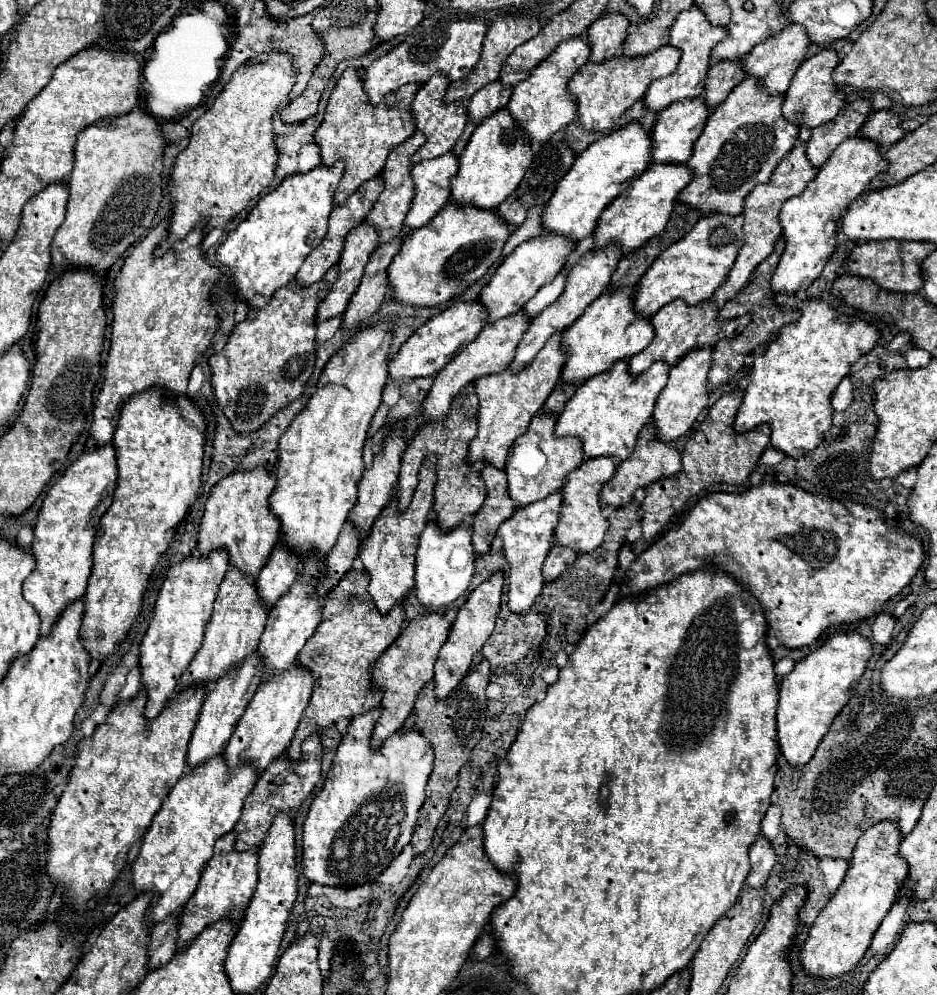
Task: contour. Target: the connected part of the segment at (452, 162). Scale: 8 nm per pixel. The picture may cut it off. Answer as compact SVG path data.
M447 151L435 159L421 161L413 167L411 175L415 181L415 197L405 225L409 225L411 229L419 229L449 203L451 179L457 175L457 171L459 159L453 151Z

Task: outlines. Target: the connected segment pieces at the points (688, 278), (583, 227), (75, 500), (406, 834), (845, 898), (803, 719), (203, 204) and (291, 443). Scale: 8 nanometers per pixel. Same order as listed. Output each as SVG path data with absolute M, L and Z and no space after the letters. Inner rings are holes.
M709 215L699 221L681 241L665 249L641 277L635 295L635 311L643 317L655 315L663 305L683 299L697 305L709 299L727 279L729 269L743 245L743 215Z
M639 121L593 141L567 171L555 197L543 209L543 231L581 241L593 233L603 209L651 165L651 137Z
M113 443L89 447L85 453L81 453L69 467L67 471L53 483L53 487L47 491L41 511L37 515L35 523L35 539L31 545L31 551L35 555L35 569L31 575L23 581L23 597L39 611L41 615L41 635L47 635L51 627L55 625L59 613L63 607L73 603L75 599L85 595L87 581L93 569L93 541L95 533L99 529L99 519L103 513L109 509L113 501L113 493L117 487L117 457L115 457L115 447Z
M375 707L363 715L351 719L347 733L343 735L325 785L313 799L303 825L303 871L311 883L357 887L373 883L377 875L403 851L411 841L417 813L425 801L425 785L433 767L433 747L417 729L399 729L383 741L379 749L371 747L371 733L379 721L381 707Z
M881 821L867 829L857 841L849 871L841 887L817 915L809 937L801 949L801 963L811 979L829 979L843 975L863 959L871 937L897 901L897 893L909 875L909 865L899 857L901 831L897 821Z
M835 633L829 635L819 649L801 659L787 677L783 677L777 705L777 733L781 753L789 765L797 767L813 757L829 725L849 703L849 693L853 693L855 683L863 675L871 657L873 647L861 633Z
M271 51L267 53L267 59L263 61L247 61L243 63L229 79L225 89L217 95L215 103L203 113L191 129L191 139L189 145L177 155L171 179L169 179L169 193L173 201L173 217L169 225L169 237L165 243L175 243L177 239L183 239L191 227L197 223L205 221L207 227L205 231L211 231L233 217L239 215L247 207L247 203L255 197L261 195L263 189L267 189L273 181L277 161L279 161L279 151L275 145L273 137L273 115L277 113L279 105L287 99L291 93L293 85L297 81L297 73L293 67L293 61L287 53Z
M381 319L377 325L355 333L329 359L319 377L317 391L309 397L307 405L299 411L299 415L291 421L291 425L279 439L279 463L275 469L277 487L269 503L271 511L281 519L285 543L291 549L295 549L301 555L301 559L305 559L307 553L313 549L319 553L319 557L327 555L333 549L349 511L355 507L357 483L363 473L361 453L367 439L367 429L381 403L381 393L387 381L387 359L393 341L391 321L393 319Z

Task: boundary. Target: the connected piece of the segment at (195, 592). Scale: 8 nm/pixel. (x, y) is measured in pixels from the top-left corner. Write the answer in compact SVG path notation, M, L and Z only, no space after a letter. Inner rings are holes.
M223 549L211 551L209 555L189 555L167 569L165 581L155 601L149 629L141 641L139 665L143 669L141 689L147 691L149 695L145 707L147 719L155 719L155 715L161 713L165 701L173 697L179 677L185 673L191 659L199 651L203 629L211 617L213 601L217 597L217 589L227 569L229 569L229 555Z

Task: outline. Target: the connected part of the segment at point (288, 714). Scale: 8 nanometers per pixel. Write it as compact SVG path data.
M295 661L289 669L285 669L285 673L271 673L271 675L273 677L267 677L255 691L243 717L237 723L235 733L231 735L231 741L227 743L225 759L231 767L237 765L239 761L253 761L257 765L257 771L263 773L263 769L273 759L283 755L291 745L303 709L309 703L315 679L309 669L299 665L299 661Z

